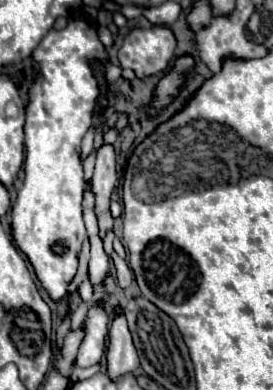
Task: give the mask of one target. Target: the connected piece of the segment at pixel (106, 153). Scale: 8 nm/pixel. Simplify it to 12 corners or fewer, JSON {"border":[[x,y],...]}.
{"border":[[98,149],[92,189],[100,235],[112,229],[110,195],[116,187],[116,151]]}

